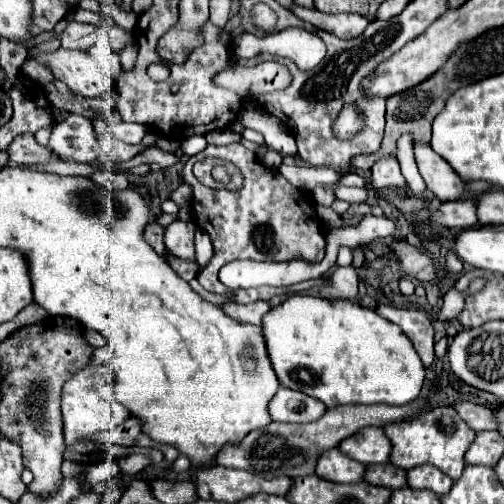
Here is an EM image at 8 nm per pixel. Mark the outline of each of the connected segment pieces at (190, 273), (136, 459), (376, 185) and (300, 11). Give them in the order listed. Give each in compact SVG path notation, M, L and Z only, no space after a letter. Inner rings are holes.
M164 252L164 258L168 260L168 264L172 266L172 270L182 278L182 280L192 280L196 278L198 274L198 268L196 268L196 262L184 262L184 260L178 260L178 258L172 258L168 252Z
M131 454L127 457L122 457L116 460L120 471L129 475L136 475L137 472L141 472L149 464L149 459L142 454Z
M382 158L378 160L372 170L370 170L370 180L368 186L372 190L382 190L384 186L398 186L406 188L406 180L400 174L400 166L396 158Z
M292 4L290 10L300 20L306 20L306 22L314 24L316 28L322 28L330 34L340 36L340 38L361 36L369 24L368 18L360 16L360 14L348 14L348 12L324 14L324 12L318 12L316 8L304 8L304 6L298 6L298 4Z

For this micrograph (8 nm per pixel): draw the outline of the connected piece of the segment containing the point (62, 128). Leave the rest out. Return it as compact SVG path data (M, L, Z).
M68 114L66 120L56 122L48 148L64 160L94 162L100 156L100 142L92 120L82 114Z

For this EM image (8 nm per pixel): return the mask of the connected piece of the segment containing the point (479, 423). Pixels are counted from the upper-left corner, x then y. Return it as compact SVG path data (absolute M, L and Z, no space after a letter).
M454 402L452 408L458 412L458 416L462 416L462 420L466 420L466 424L470 424L472 430L496 430L496 422L492 420L490 408L472 402Z

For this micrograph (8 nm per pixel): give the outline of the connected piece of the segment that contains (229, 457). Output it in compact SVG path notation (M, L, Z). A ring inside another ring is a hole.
M414 400L406 406L386 406L386 404L374 404L374 406L342 406L342 408L328 408L326 414L320 420L308 422L308 424L280 424L270 422L266 428L258 428L258 432L252 432L242 440L242 444L226 444L222 452L216 456L216 464L226 468L238 468L256 472L264 478L276 478L276 476L306 476L314 472L316 460L324 450L336 448L340 440L356 434L364 426L382 426L386 422L398 422L412 418L420 412L424 406L424 400Z

